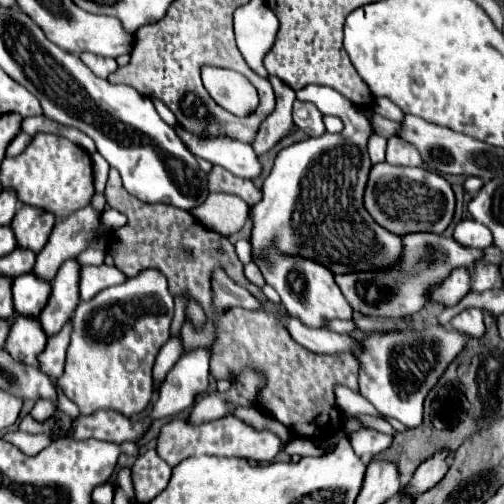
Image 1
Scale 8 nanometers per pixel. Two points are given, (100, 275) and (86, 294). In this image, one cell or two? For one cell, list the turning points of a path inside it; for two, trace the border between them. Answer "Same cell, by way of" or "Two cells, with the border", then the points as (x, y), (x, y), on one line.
Same cell, by way of (94, 283)

